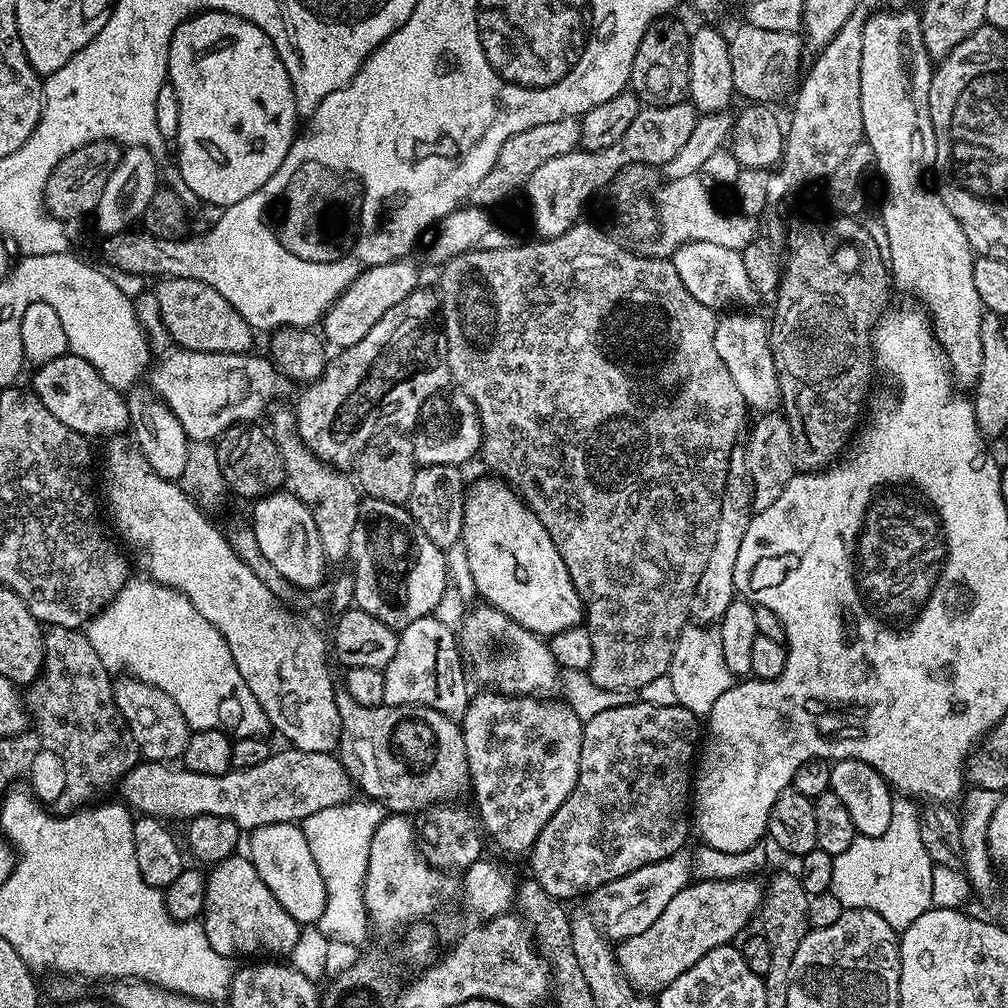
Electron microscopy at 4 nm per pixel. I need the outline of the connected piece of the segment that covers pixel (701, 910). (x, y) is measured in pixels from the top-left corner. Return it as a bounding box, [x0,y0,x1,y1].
[615,878,765,994]

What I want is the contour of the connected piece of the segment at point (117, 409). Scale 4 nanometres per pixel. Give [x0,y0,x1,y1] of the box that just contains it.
[30,354,129,438]

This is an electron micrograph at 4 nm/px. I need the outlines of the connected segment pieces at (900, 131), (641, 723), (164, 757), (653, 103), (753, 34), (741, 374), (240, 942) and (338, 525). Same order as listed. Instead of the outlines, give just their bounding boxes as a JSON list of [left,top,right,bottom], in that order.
[[862,12,986,385],[527,702,698,902],[112,674,190,762],[630,15,690,108],[728,23,806,102],[714,312,782,414],[202,854,302,958],[270,408,361,562]]

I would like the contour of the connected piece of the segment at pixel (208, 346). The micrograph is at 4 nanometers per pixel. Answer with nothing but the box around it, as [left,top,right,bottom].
[154,276,254,352]

